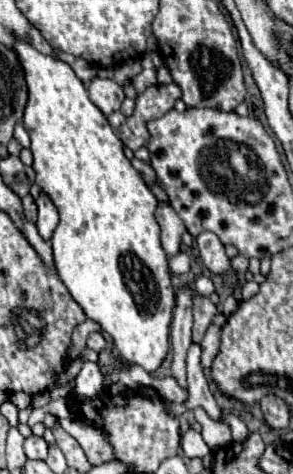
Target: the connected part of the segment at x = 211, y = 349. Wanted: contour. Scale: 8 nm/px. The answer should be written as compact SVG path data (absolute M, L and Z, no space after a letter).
M210 325L200 347L202 347L202 367L210 367L212 359L218 353L218 347L220 347L220 327Z

